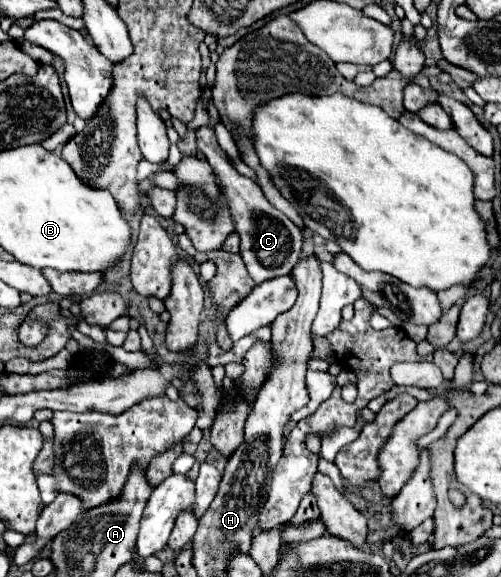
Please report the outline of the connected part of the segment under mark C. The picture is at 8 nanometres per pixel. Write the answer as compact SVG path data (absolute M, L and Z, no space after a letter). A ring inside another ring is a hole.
M202 126L196 130L196 144L198 144L198 150L206 156L208 164L214 168L218 186L228 200L234 230L240 234L240 256L242 256L252 280L256 284L260 284L266 278L290 274L290 270L296 266L298 254L302 250L302 230L264 198L260 186L254 180L242 176L228 162L228 156L218 146L216 134L210 126Z

